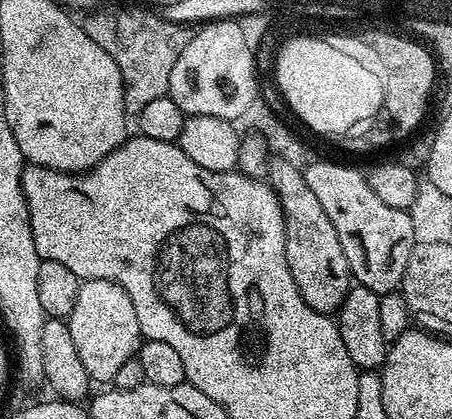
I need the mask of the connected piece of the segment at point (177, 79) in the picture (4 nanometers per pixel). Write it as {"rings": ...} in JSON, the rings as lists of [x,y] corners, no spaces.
{"rings":[[[234,19],[210,21],[202,25],[192,35],[189,46],[185,46],[185,50],[181,50],[181,58],[177,58],[177,66],[173,66],[173,78],[169,78],[169,86],[171,87],[169,95],[173,98],[173,102],[177,102],[177,106],[181,106],[181,110],[187,116],[212,116],[213,118],[221,118],[232,122],[238,121],[238,116],[245,115],[249,110],[251,112],[253,108],[251,103],[255,100],[255,55],[256,53],[249,46],[245,46],[240,27]]]}

